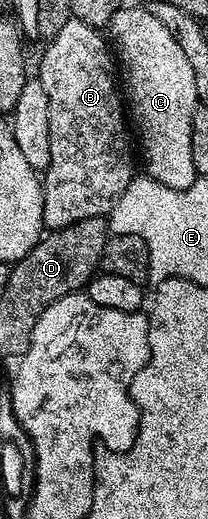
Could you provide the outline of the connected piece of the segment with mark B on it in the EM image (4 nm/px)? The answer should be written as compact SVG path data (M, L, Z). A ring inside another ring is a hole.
M70 17L61 32L57 32L57 36L53 36L44 45L47 47L44 48L43 59L39 62L37 77L48 96L49 164L41 174L43 224L48 231L63 230L69 224L77 224L86 218L110 215L113 204L121 196L121 192L125 192L133 177L125 102L121 97L120 87L119 90L115 87L117 62L108 39L104 35L103 39L101 35L103 34L98 29Z

